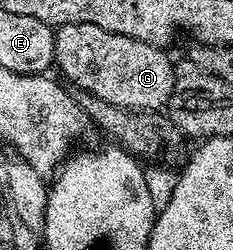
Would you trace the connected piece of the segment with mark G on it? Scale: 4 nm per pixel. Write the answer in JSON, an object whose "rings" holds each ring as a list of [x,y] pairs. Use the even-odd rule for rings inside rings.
{"rings":[[[65,24],[55,30],[54,65],[57,70],[59,66],[60,72],[64,74],[62,77],[72,87],[80,86],[78,89],[82,93],[92,94],[101,100],[109,100],[109,104],[117,104],[117,108],[126,110],[159,112],[166,107],[169,96],[173,92],[175,79],[175,62],[167,53],[166,49],[153,44],[145,44],[141,40],[121,36],[117,32],[97,28],[97,24]]]}

